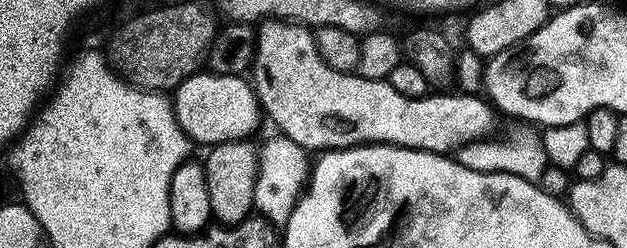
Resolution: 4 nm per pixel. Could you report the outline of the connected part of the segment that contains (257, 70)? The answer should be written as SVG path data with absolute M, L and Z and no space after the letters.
M270 18L256 31L257 54L253 57L251 81L264 117L307 152L384 144L449 156L465 145L488 139L497 126L498 111L476 93L429 92L433 94L426 98L412 98L396 90L392 81L371 80L356 72L344 74L331 68L319 56L313 30L298 22Z

